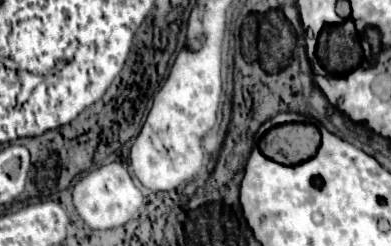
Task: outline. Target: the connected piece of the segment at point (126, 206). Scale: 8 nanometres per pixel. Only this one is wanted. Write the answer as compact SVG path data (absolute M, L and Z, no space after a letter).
M111 162L107 166L101 166L81 178L73 188L73 204L79 212L79 216L85 220L85 224L93 230L109 230L127 224L135 212L143 204L141 190L133 184L129 172L119 162Z

